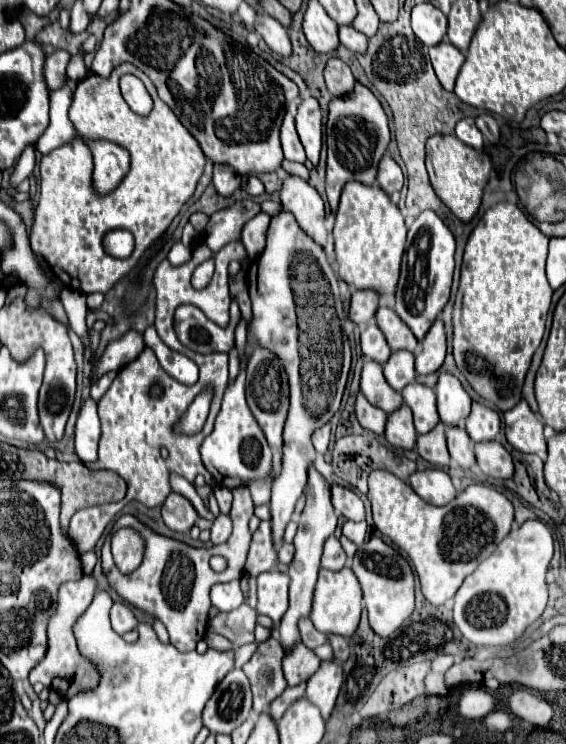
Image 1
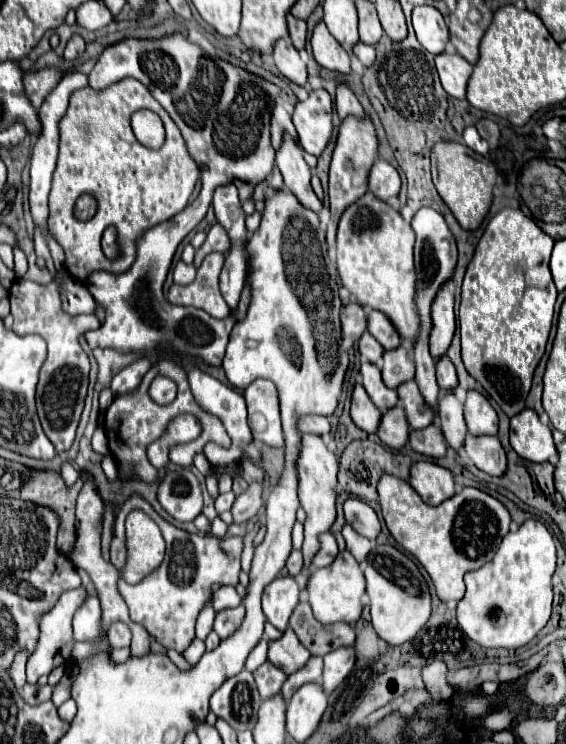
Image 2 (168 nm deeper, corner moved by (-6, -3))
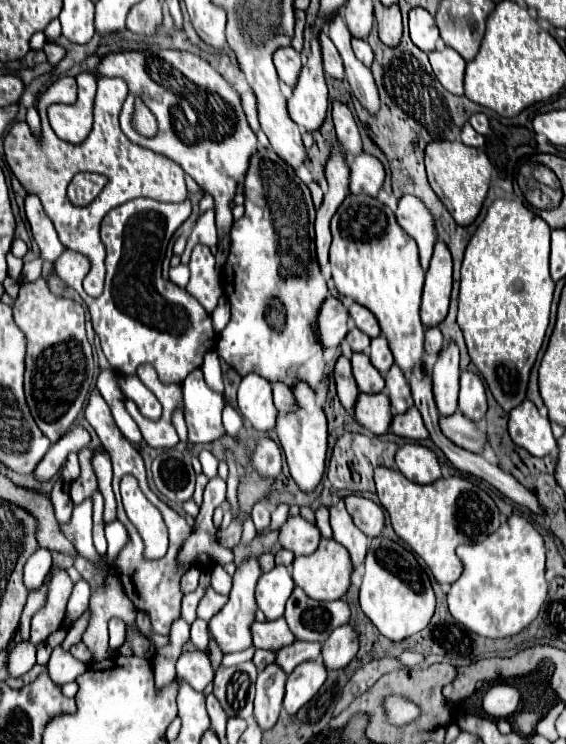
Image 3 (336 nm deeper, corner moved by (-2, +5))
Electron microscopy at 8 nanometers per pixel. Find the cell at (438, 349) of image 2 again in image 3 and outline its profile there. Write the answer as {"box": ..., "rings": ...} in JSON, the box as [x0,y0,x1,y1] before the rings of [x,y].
{"box":[421,240,451,326],"rings":[[[443,240],[435,242],[433,258],[425,272],[425,286],[423,286],[423,300],[421,300],[421,320],[423,326],[437,326],[449,308],[449,294],[451,294],[451,252]]]}

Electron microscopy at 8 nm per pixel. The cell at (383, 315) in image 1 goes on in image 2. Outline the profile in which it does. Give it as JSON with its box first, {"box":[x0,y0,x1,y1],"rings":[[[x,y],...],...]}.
{"box":[367,310,403,350],"rings":[[[367,310],[367,330],[381,342],[385,350],[395,350],[403,344],[403,338],[399,338],[391,318],[379,310]]]}

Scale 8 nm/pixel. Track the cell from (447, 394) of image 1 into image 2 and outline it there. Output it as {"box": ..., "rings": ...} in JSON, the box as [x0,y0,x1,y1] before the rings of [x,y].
{"box":[437,356,457,394],"rings":[[[443,356],[443,360],[437,362],[437,384],[439,384],[441,394],[453,392],[457,386],[457,372],[455,372],[453,362],[447,356]]]}

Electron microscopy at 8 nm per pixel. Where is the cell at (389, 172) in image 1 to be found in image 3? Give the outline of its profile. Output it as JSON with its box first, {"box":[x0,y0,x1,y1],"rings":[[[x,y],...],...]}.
{"box":[349,154,385,198],"rings":[[[359,154],[349,164],[349,172],[351,172],[349,176],[351,194],[367,194],[373,198],[377,196],[385,180],[385,170],[377,158],[369,154]]]}

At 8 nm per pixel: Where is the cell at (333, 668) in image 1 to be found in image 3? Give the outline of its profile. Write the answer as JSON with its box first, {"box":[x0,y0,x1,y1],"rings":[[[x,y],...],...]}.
{"box":[323,624,359,670],"rings":[[[343,624],[333,630],[333,634],[323,642],[323,662],[329,670],[345,668],[359,650],[359,634],[353,626]]]}

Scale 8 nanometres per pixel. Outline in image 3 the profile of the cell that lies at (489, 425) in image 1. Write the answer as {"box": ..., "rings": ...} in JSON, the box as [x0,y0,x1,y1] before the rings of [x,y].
{"box":[459,370,487,422],"rings":[[[469,370],[461,372],[459,408],[473,422],[481,420],[485,416],[485,412],[487,412],[485,386],[483,386],[483,382],[479,380],[479,376],[475,372],[469,372]]]}

